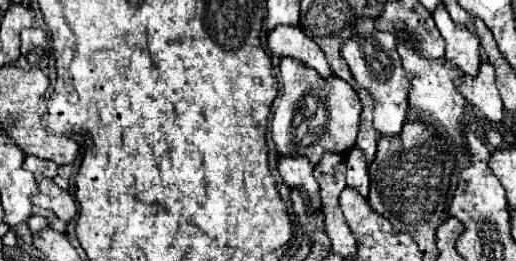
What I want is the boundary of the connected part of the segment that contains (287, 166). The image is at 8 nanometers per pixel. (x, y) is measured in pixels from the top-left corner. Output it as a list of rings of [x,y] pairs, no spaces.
[[[280,158],[278,170],[288,188],[298,188],[308,198],[308,210],[318,212],[320,210],[320,190],[318,182],[312,174],[312,166],[306,158]]]

